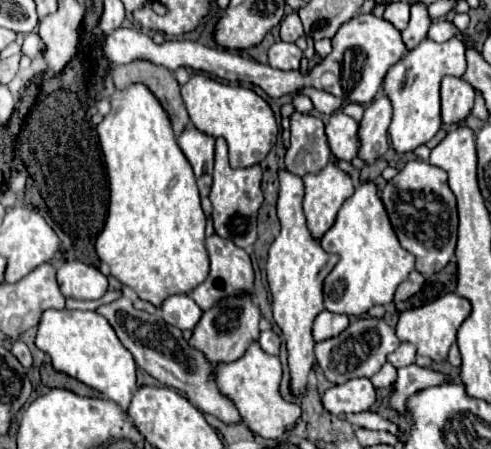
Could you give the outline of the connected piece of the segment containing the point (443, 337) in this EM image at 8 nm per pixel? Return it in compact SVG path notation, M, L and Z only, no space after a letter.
M449 292L425 306L401 312L397 320L397 328L395 328L397 338L401 342L411 342L417 348L419 356L431 358L433 362L443 362L447 360L449 346L457 340L457 328L469 316L469 312L471 312L471 304L465 298L457 296L455 292Z

